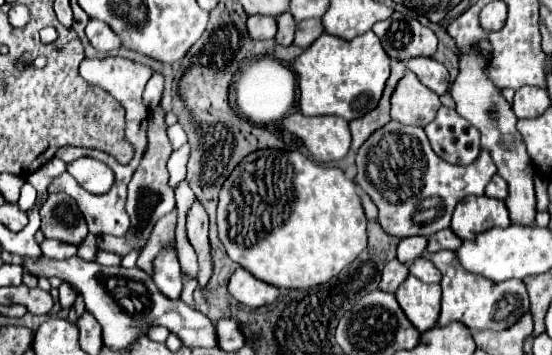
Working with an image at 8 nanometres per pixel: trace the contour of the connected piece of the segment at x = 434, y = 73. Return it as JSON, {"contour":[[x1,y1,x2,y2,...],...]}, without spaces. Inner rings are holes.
{"contour":[[418,58,418,60,410,60,408,68,418,76,418,80,424,86,428,86,438,96,442,96,448,90,450,76,448,76,448,70,440,62,432,58]]}

